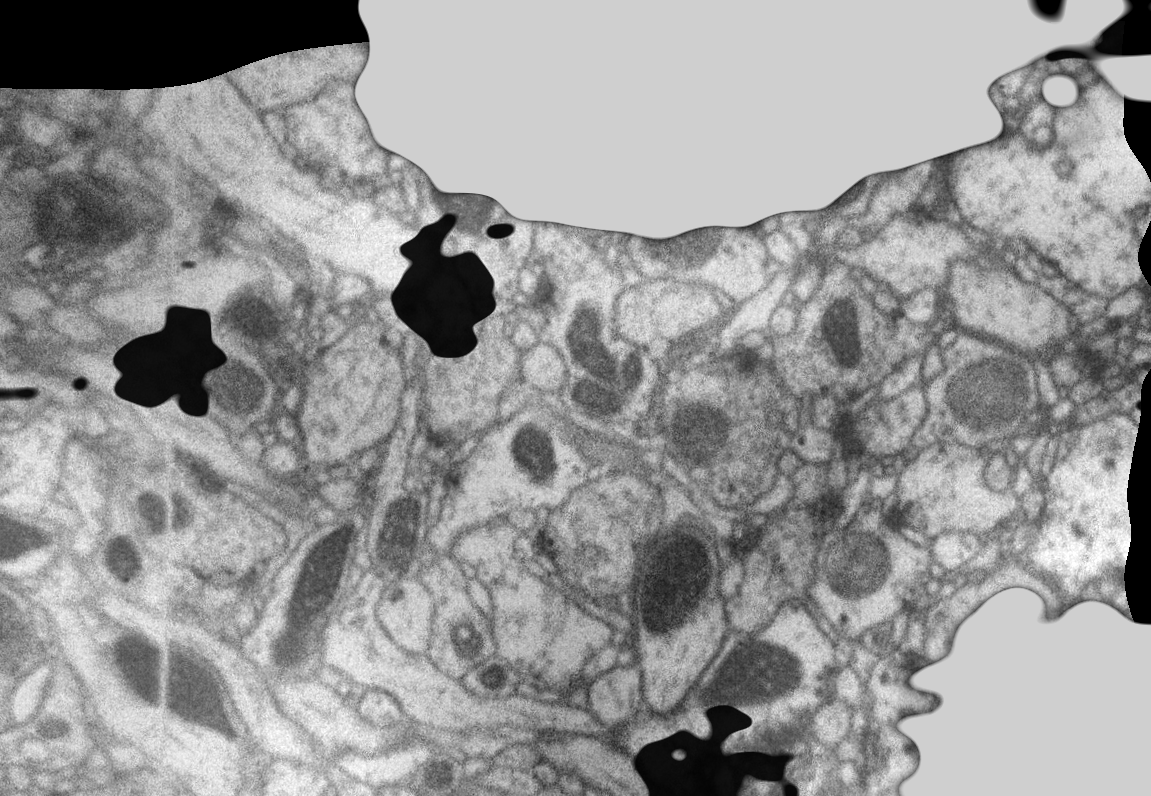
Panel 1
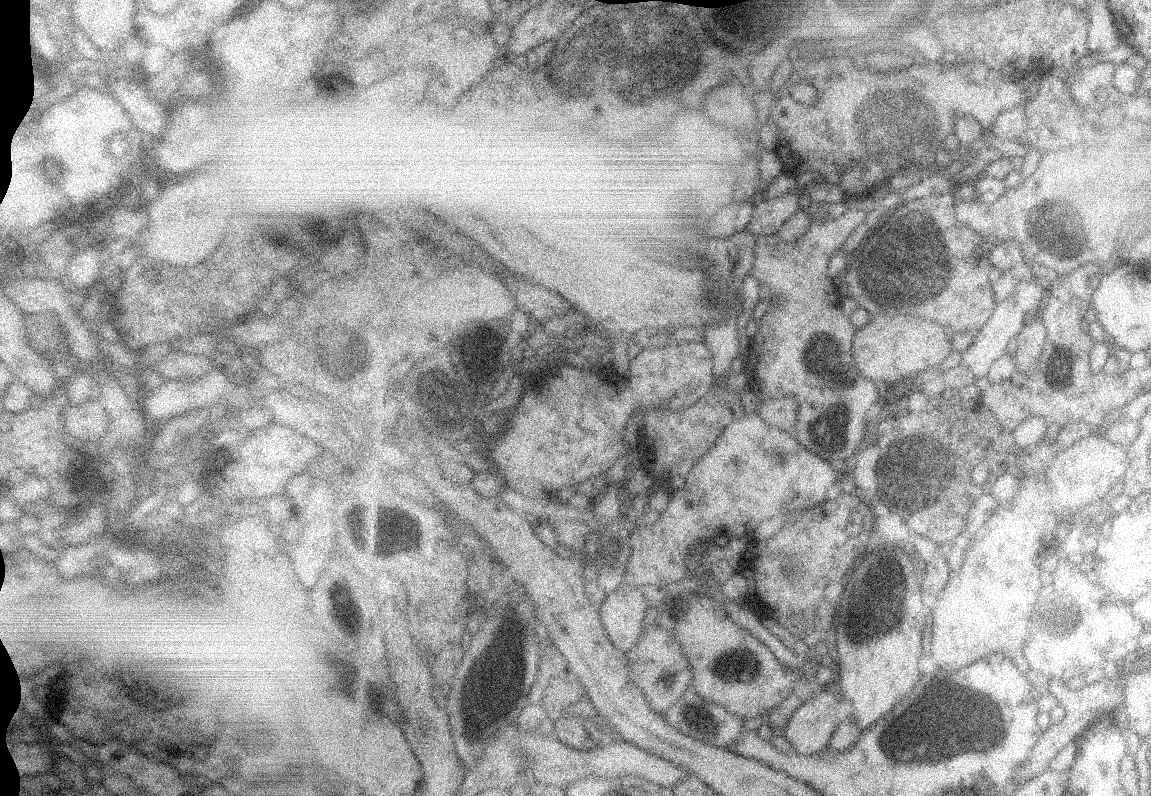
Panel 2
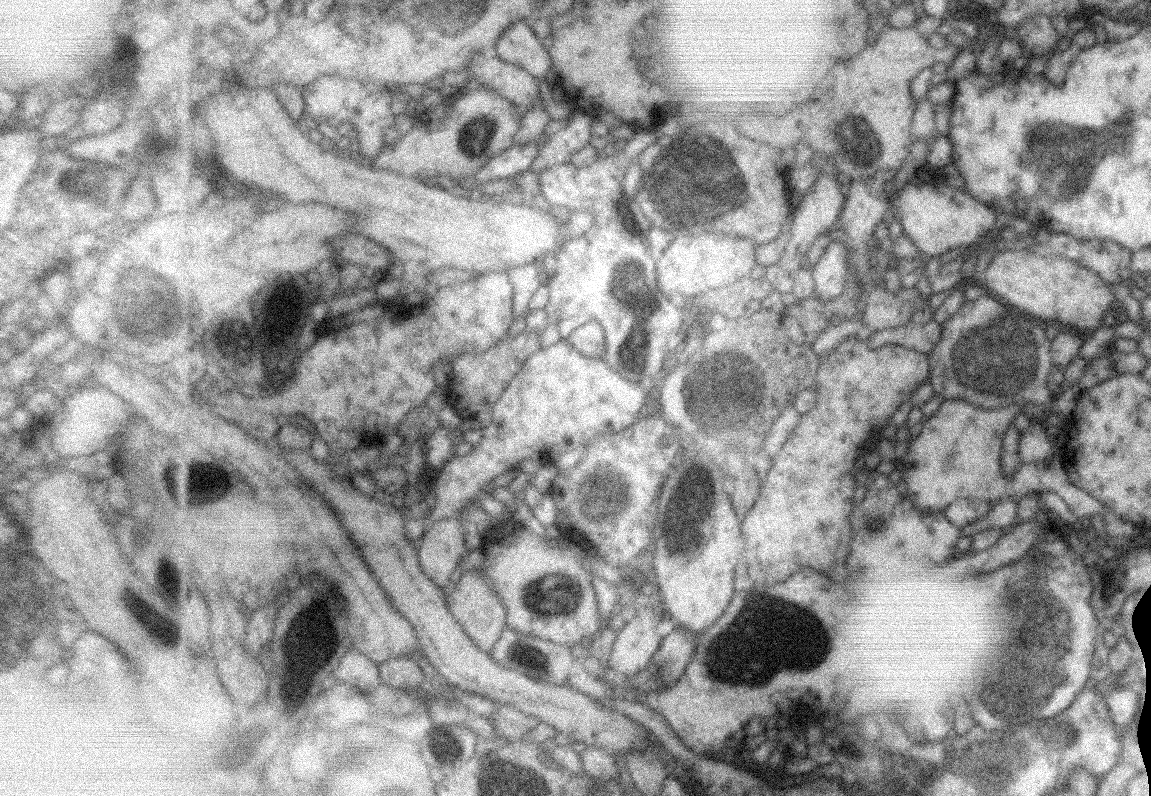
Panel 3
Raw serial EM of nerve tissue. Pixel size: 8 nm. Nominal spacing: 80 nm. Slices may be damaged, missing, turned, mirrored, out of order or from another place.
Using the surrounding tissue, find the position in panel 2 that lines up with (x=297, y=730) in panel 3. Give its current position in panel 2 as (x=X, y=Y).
(x=469, y=784)

